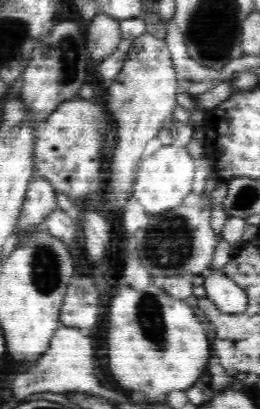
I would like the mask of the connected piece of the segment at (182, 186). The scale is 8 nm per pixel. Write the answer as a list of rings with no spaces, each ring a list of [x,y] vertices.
[[[177,145],[162,146],[156,153],[143,157],[136,171],[134,171],[133,195],[134,199],[144,207],[145,211],[152,214],[161,214],[164,211],[181,206],[182,201],[193,191],[193,179],[198,163],[186,147]]]

